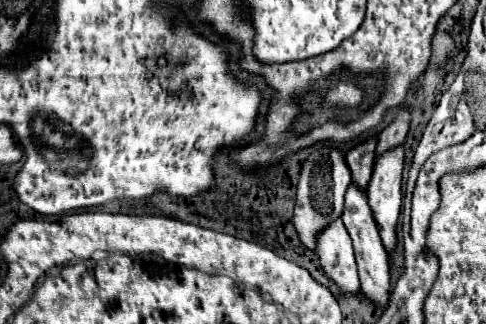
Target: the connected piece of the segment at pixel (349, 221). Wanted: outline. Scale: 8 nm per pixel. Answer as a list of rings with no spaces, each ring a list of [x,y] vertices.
[[[350,184],[346,192],[346,204],[344,204],[344,214],[342,222],[352,238],[354,252],[356,252],[356,264],[358,264],[358,276],[360,276],[360,290],[364,298],[368,298],[374,306],[386,308],[388,298],[390,298],[390,268],[388,268],[388,256],[386,250],[382,248],[382,240],[378,240],[378,226],[374,224],[374,216],[370,216],[370,206],[366,204],[366,194],[358,192]]]

